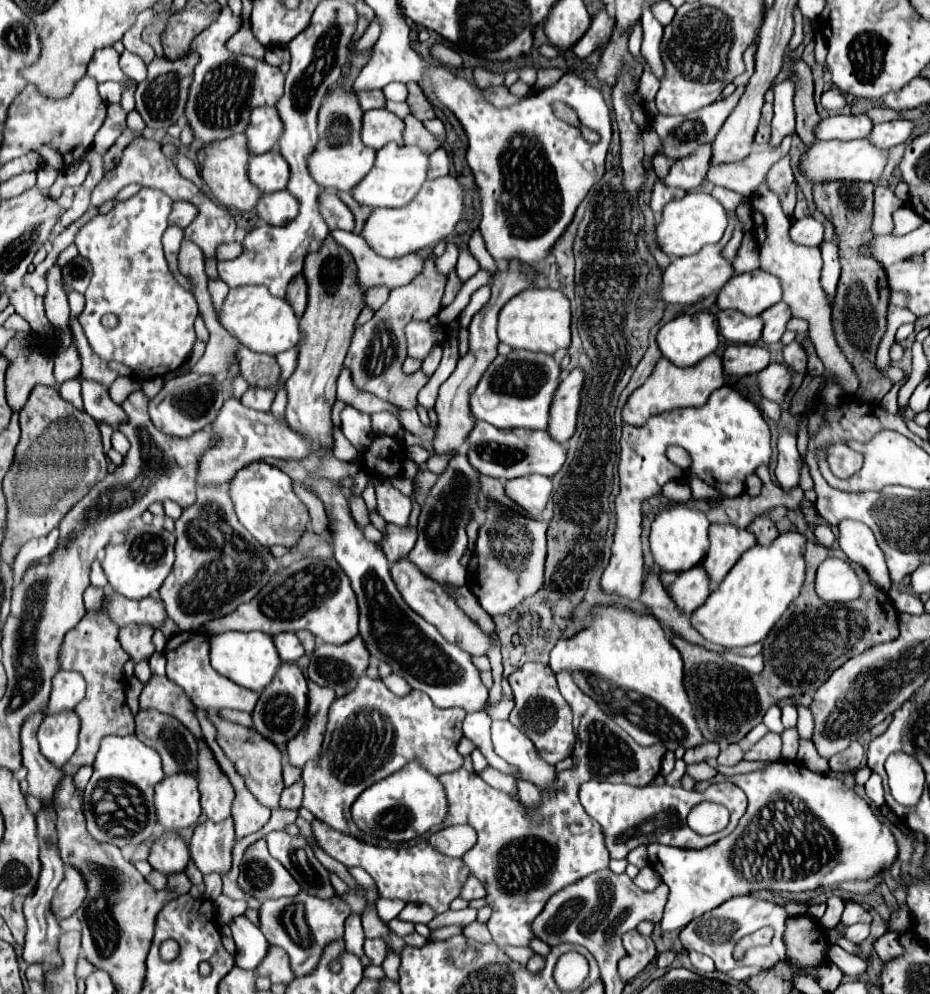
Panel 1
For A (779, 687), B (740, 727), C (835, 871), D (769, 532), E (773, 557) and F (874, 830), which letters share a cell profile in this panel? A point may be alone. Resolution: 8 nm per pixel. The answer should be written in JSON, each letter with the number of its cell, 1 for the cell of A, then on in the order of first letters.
{"A":1,"B":1,"C":2,"D":3,"E":4,"F":2}

